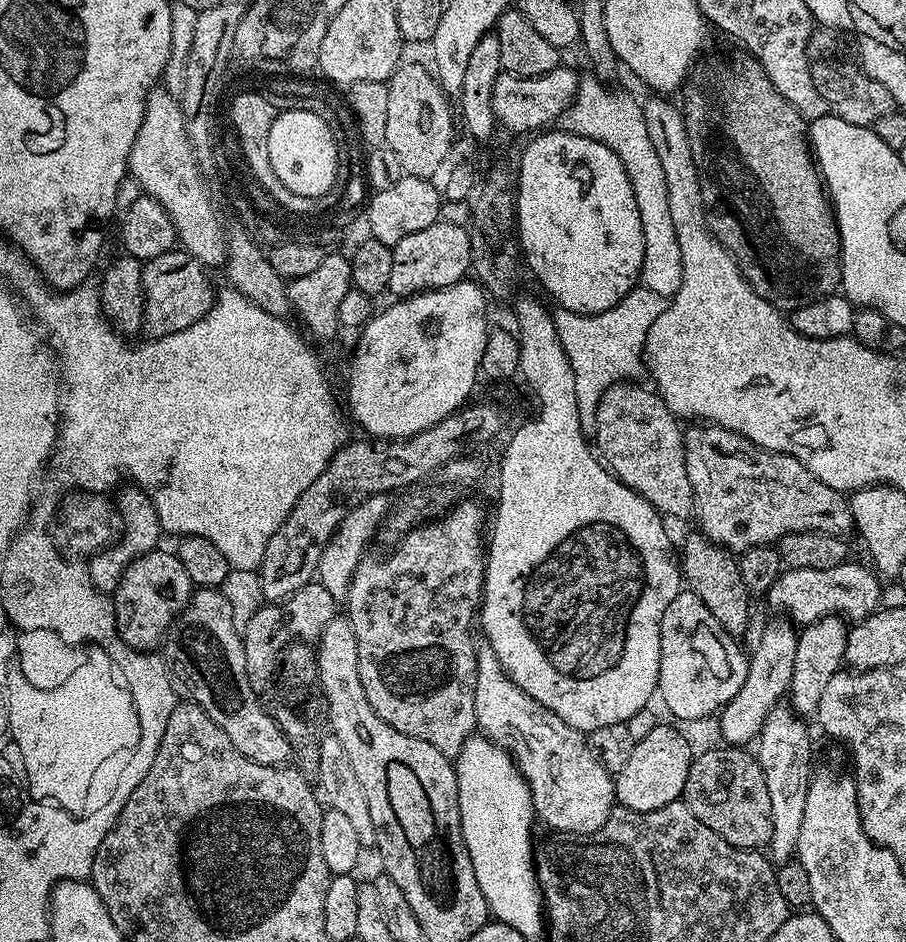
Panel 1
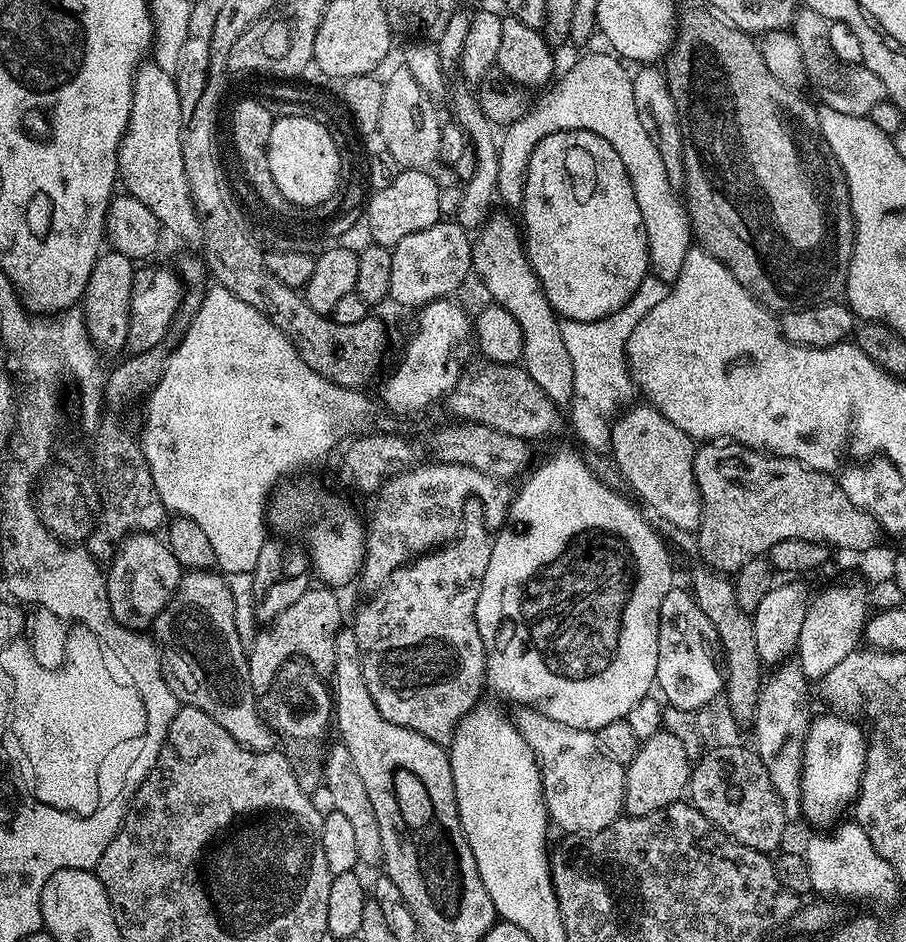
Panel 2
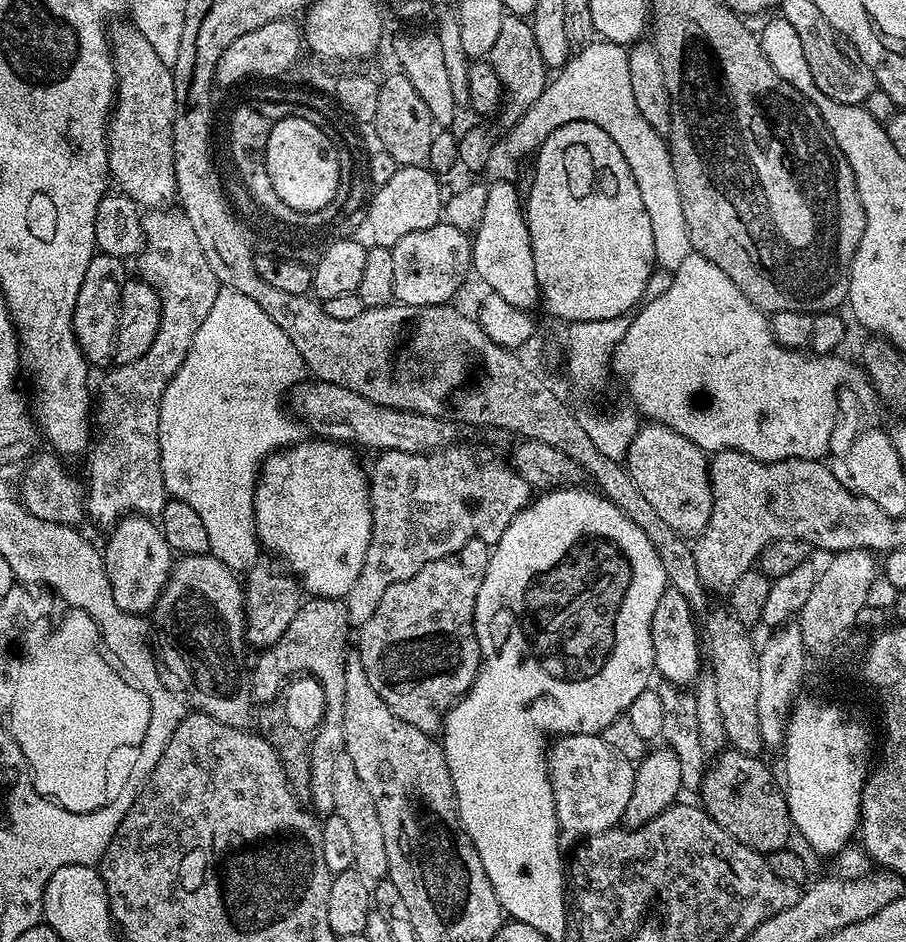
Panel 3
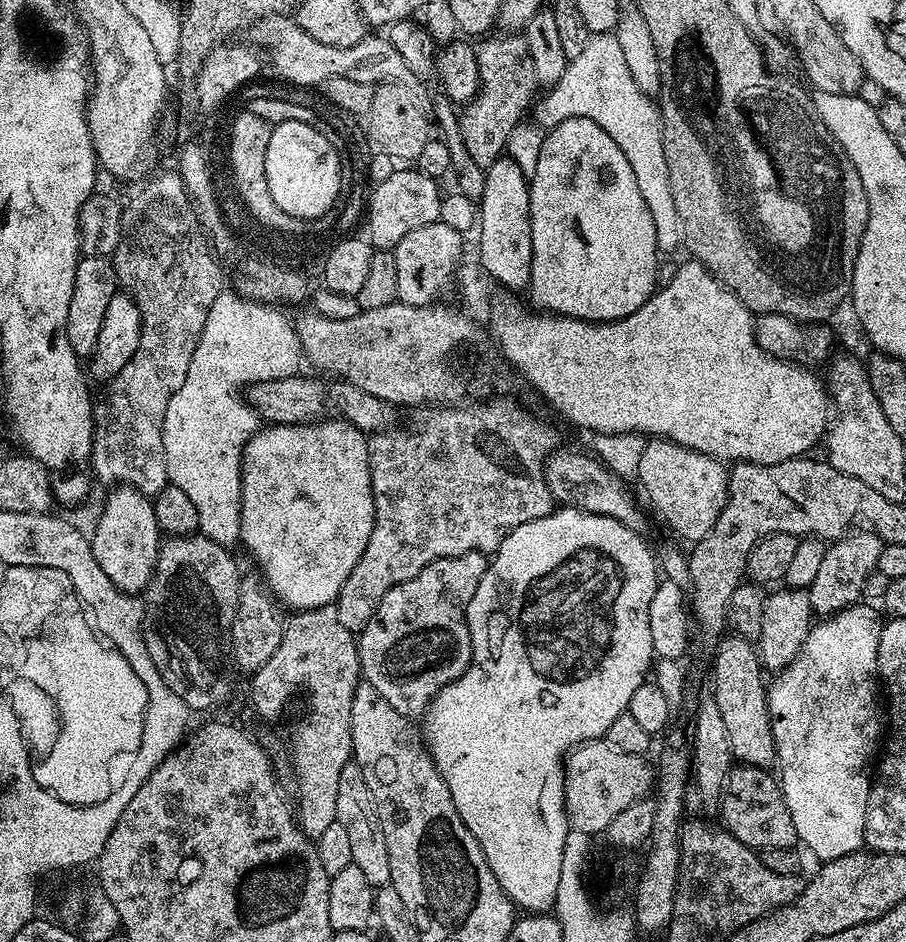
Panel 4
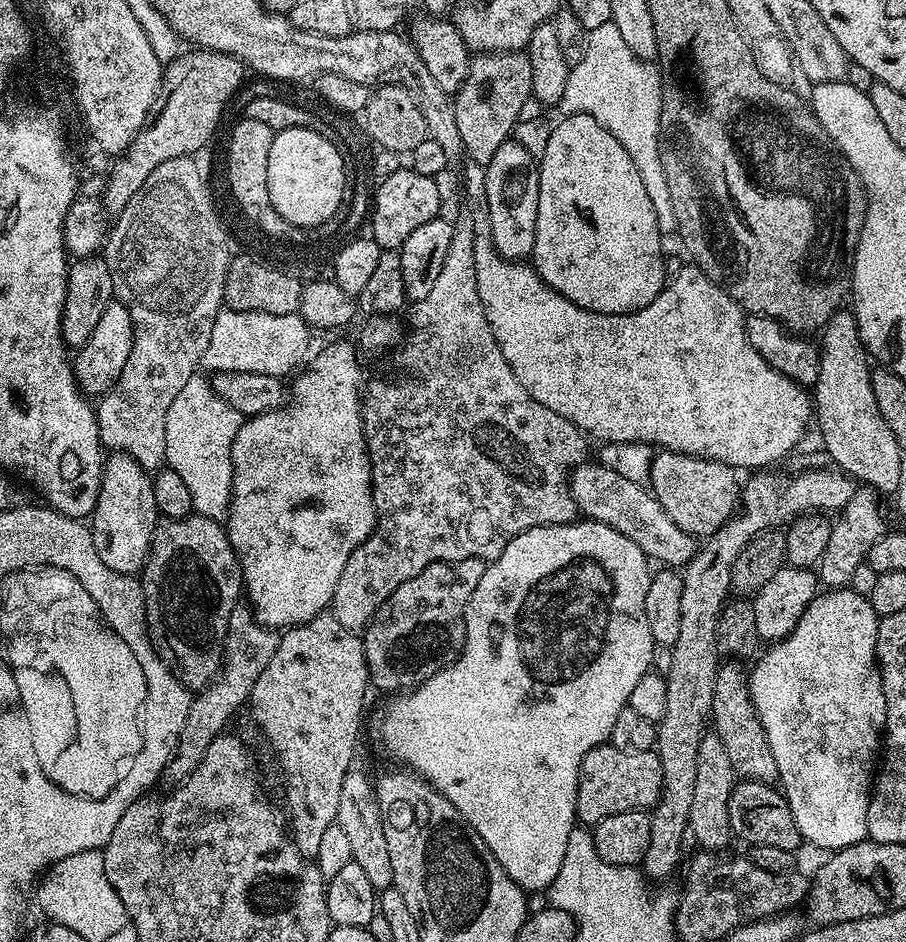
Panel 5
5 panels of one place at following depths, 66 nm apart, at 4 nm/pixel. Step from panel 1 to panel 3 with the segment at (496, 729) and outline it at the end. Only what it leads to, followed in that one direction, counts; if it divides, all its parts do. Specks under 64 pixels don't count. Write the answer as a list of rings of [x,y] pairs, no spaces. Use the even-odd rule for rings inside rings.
[[[574,732],[571,736],[560,736],[551,745],[547,753],[548,781],[552,783],[554,794],[554,810],[556,822],[565,833],[573,832],[576,838],[597,836],[606,830],[617,827],[624,819],[626,802],[630,802],[630,794],[634,794],[634,778],[636,769],[633,761],[622,758],[610,746],[606,746],[603,735],[582,734]]]

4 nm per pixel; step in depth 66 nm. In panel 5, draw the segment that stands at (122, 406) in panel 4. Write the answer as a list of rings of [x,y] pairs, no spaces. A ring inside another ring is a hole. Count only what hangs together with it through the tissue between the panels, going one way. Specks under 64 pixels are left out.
[[[175,156],[154,166],[150,178],[142,182],[142,190],[138,190],[138,194],[134,194],[134,198],[130,198],[115,217],[102,249],[102,259],[112,271],[115,299],[126,306],[132,319],[132,345],[130,358],[126,358],[126,366],[122,366],[122,374],[99,397],[96,406],[100,442],[105,449],[110,448],[109,451],[131,456],[148,472],[165,463],[166,414],[170,406],[174,406],[174,398],[182,394],[182,386],[197,375],[206,346],[210,346],[216,315],[225,303],[224,283],[229,263],[227,238],[225,231],[217,227],[208,196],[205,196],[191,160],[191,156]]]

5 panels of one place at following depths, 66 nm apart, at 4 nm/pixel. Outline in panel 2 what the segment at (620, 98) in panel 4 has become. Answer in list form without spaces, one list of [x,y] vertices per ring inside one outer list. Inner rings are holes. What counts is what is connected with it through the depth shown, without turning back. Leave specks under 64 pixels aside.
[[[592,52],[589,56],[582,57],[561,78],[560,84],[554,88],[549,87],[543,93],[545,96],[537,104],[535,101],[534,106],[529,107],[522,118],[503,129],[504,137],[502,134],[498,140],[496,196],[500,200],[504,199],[512,208],[519,209],[523,205],[524,177],[528,171],[528,159],[534,146],[538,146],[542,138],[555,132],[579,128],[598,134],[598,138],[606,138],[606,142],[614,146],[614,154],[622,158],[622,166],[626,166],[630,186],[634,186],[638,210],[642,210],[642,226],[646,226],[648,266],[651,275],[671,285],[680,279],[682,262],[686,262],[686,254],[694,247],[694,237],[681,197],[677,189],[670,186],[670,178],[666,178],[666,165],[662,162],[654,142],[650,142],[650,134],[646,134],[642,122],[638,122],[638,109],[634,107],[632,76],[615,55],[604,52]]]

